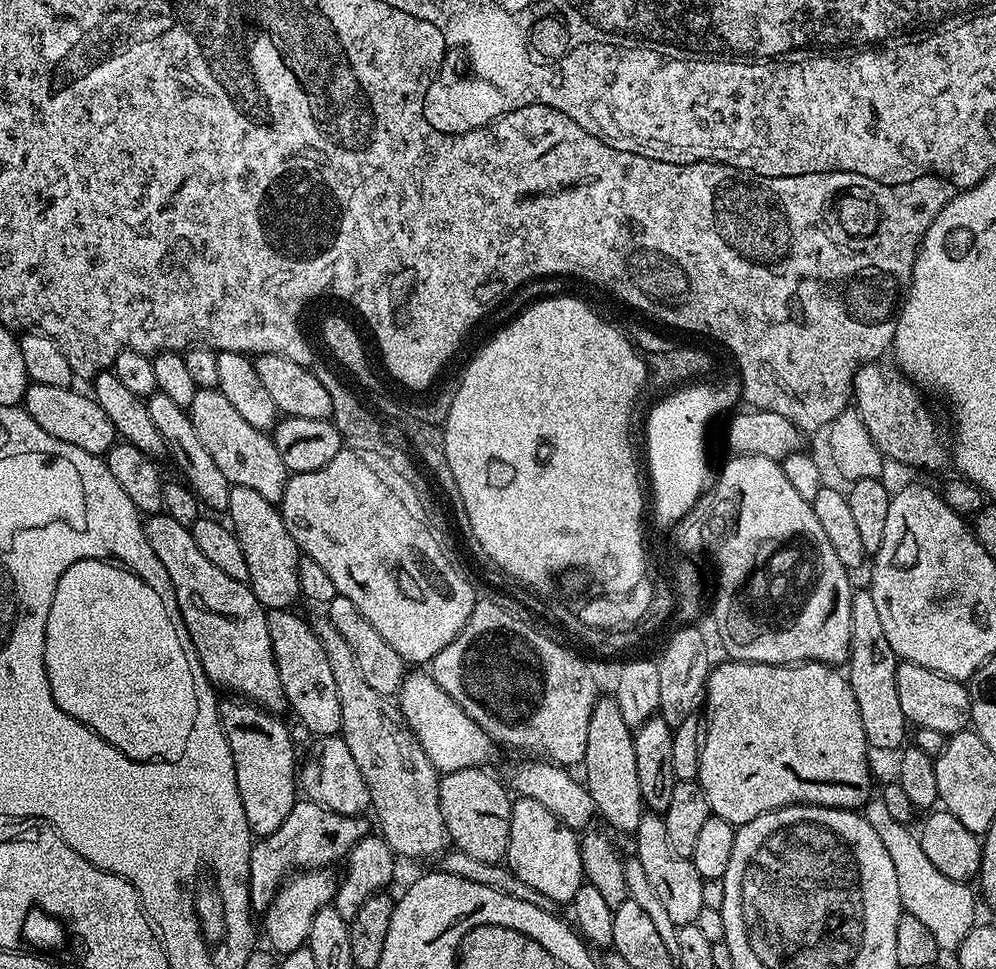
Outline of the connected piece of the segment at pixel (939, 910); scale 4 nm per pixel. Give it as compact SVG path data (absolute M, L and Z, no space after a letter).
M881 798L869 800L864 805L862 814L866 818L866 822L870 822L870 826L874 826L874 834L878 834L878 838L882 838L882 846L886 846L886 854L890 854L890 862L894 862L894 875L898 878L901 909L907 915L919 918L930 929L930 934L934 934L934 942L938 942L940 949L948 950L949 948L949 950L955 950L959 948L960 943L966 938L966 934L970 934L978 924L978 919L976 920L977 893L975 891L972 893L968 889L971 887L967 883L954 882L954 878L946 878L946 874L942 874L942 870L937 870L934 862L930 862L930 858L926 858L925 852L922 851L919 835L913 829L911 832L908 829L909 825L905 821L894 818Z

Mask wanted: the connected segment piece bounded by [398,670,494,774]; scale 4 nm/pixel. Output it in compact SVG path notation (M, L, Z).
M412 670L405 675L398 693L398 707L400 713L404 715L404 721L418 738L422 750L426 750L426 758L430 758L430 762L435 766L437 772L443 774L489 763L487 760L492 756L493 737L485 732L479 722L470 718L466 714L466 710L462 710L462 706L458 706L458 702L454 702L454 698L450 698L450 694L446 694L446 690L442 690L442 686L438 686L438 682L427 671Z

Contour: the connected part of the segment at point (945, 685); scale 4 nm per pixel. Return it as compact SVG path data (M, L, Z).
M901 661L896 668L898 702L909 723L918 728L936 730L943 736L965 731L972 720L971 689L959 680L946 678L916 663Z

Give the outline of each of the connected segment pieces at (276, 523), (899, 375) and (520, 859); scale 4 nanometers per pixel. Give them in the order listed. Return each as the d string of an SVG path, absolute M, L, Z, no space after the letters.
M231 485L226 516L230 521L233 534L238 538L238 546L242 546L242 554L246 554L247 583L252 593L258 598L258 602L268 610L291 609L293 607L291 604L301 599L298 566L302 553L300 547L294 542L294 538L290 538L290 530L286 530L286 522L282 518L279 507L267 501L266 498L262 498L262 495L248 486Z
M865 362L852 380L852 394L854 407L883 457L912 468L925 468L928 472L936 472L947 464L949 467L949 425L947 428L940 424L939 418L924 405L917 385L899 368L887 368L884 362Z
M521 796L513 799L510 834L506 844L506 865L509 871L531 889L552 899L557 906L571 902L574 894L578 894L578 886L585 883L577 833L534 798Z

